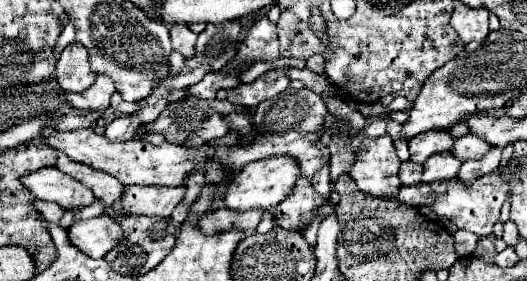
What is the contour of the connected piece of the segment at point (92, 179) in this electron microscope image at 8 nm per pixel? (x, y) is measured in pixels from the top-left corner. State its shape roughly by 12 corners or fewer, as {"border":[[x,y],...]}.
{"border":[[57,155],[55,167],[79,179],[105,205],[121,197],[123,185],[103,171]]}

